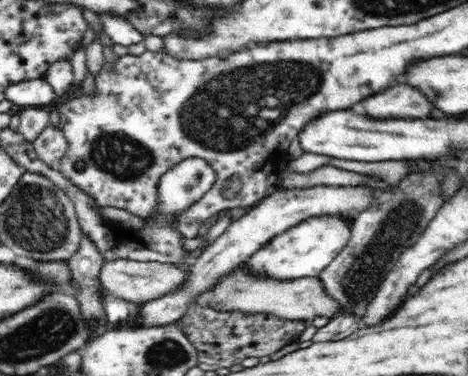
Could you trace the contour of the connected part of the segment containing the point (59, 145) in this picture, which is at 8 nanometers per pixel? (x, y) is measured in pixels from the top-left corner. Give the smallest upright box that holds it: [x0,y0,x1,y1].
[33,124,67,168]

